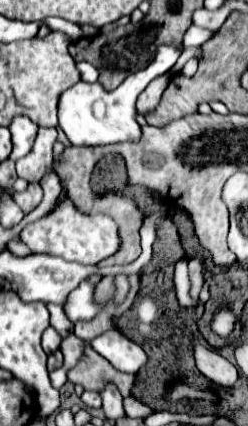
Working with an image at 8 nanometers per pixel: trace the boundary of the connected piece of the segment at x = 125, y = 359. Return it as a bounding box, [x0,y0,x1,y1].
[90,331,148,373]

